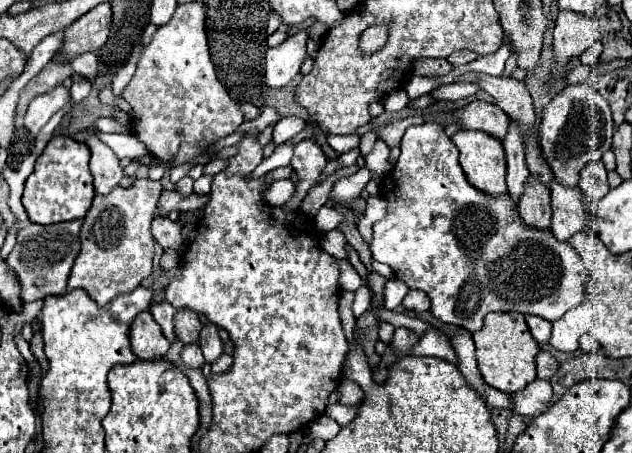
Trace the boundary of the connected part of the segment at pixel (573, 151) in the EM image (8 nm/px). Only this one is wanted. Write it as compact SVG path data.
M570 84L566 86L560 94L556 94L550 104L546 106L546 110L542 112L540 118L540 146L542 146L542 154L546 158L546 162L550 164L554 176L558 178L558 182L562 186L574 188L578 186L578 178L580 178L580 170L592 162L602 158L602 154L606 150L610 150L612 146L612 134L614 134L614 122L612 122L612 112L608 102L588 84Z

